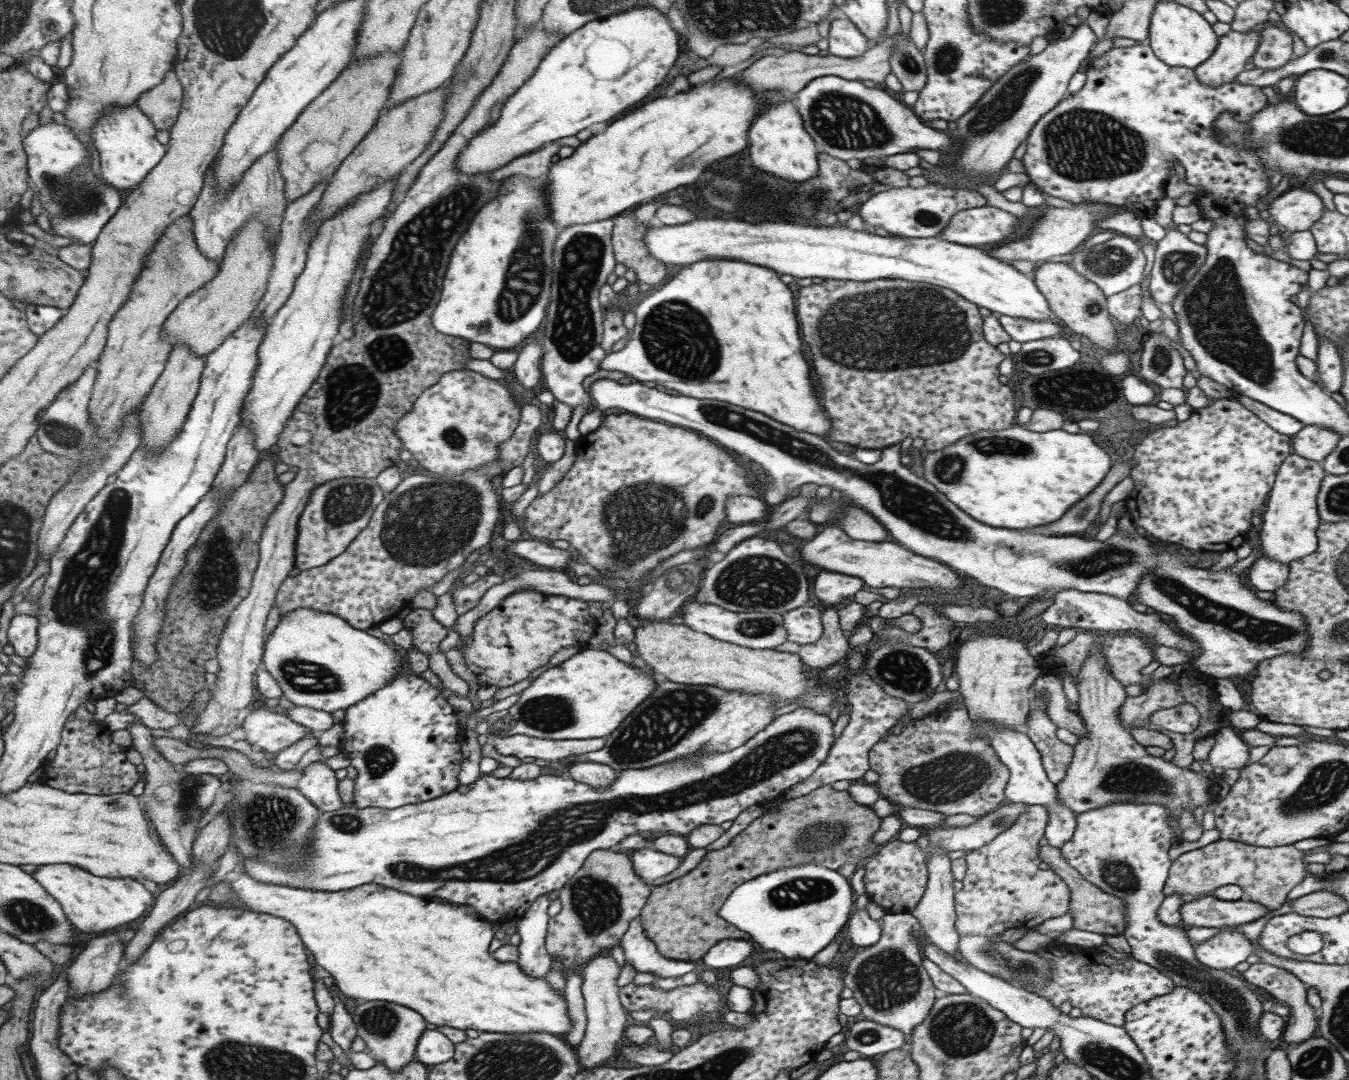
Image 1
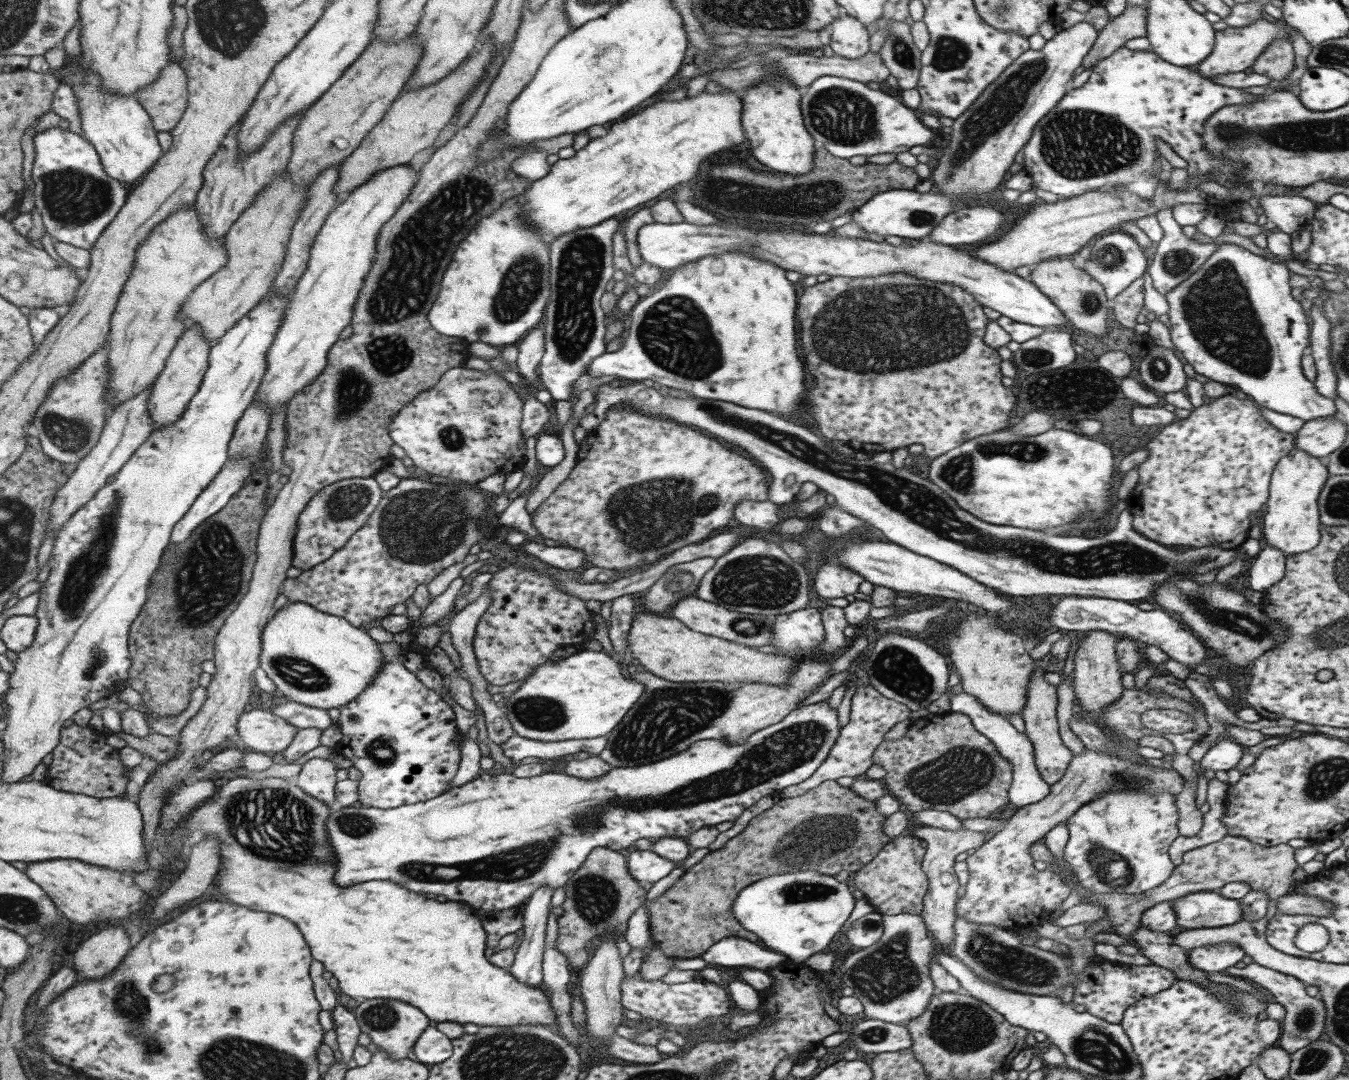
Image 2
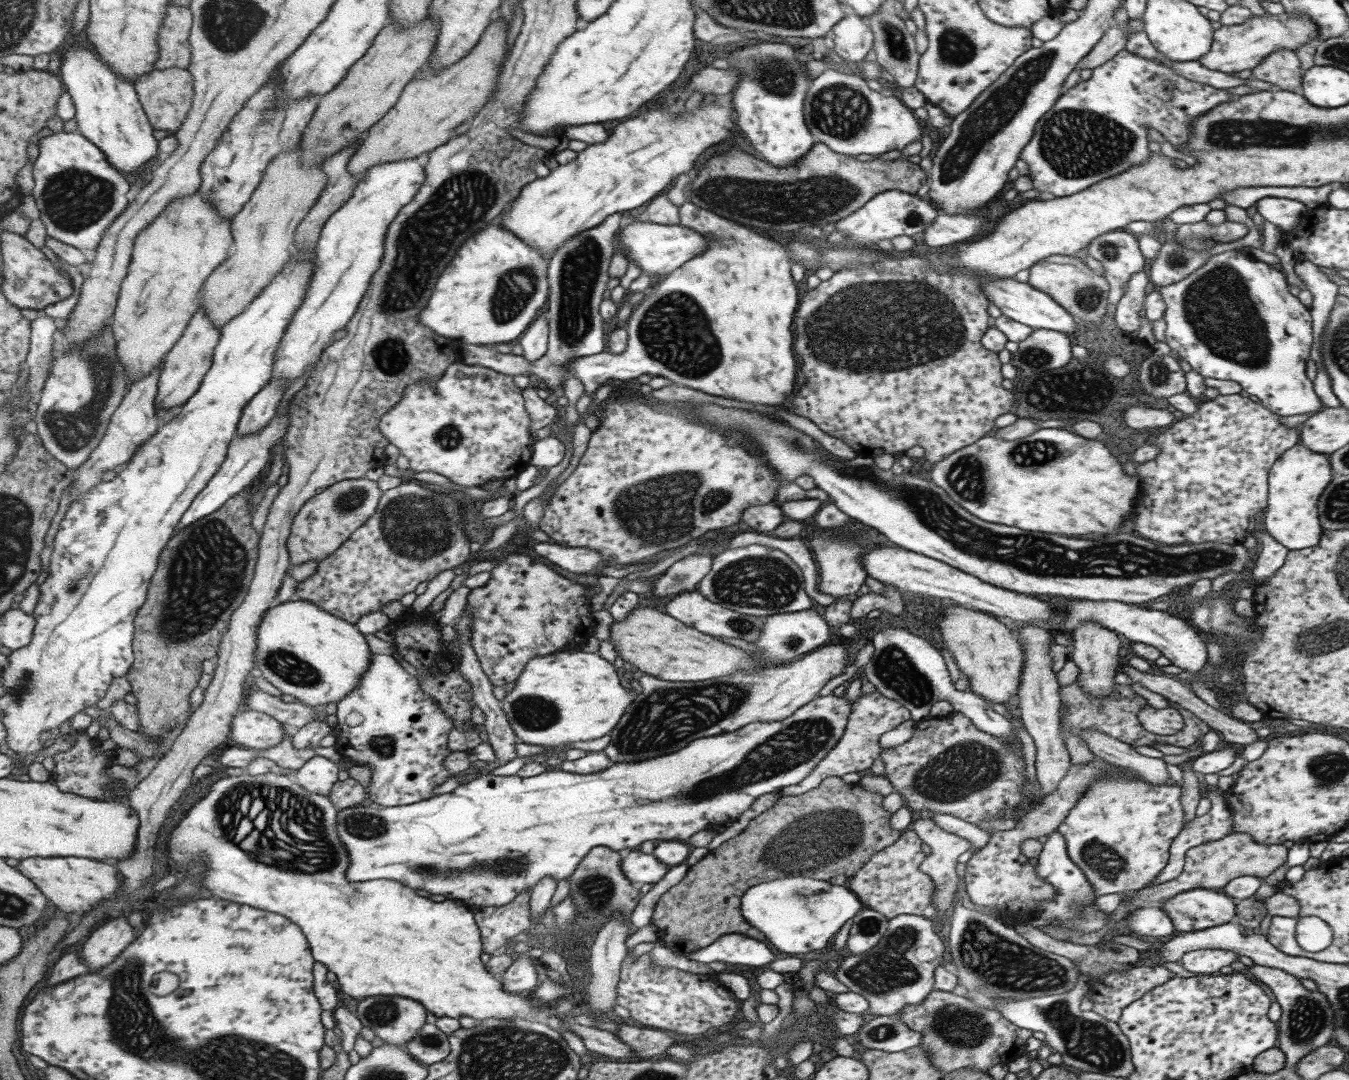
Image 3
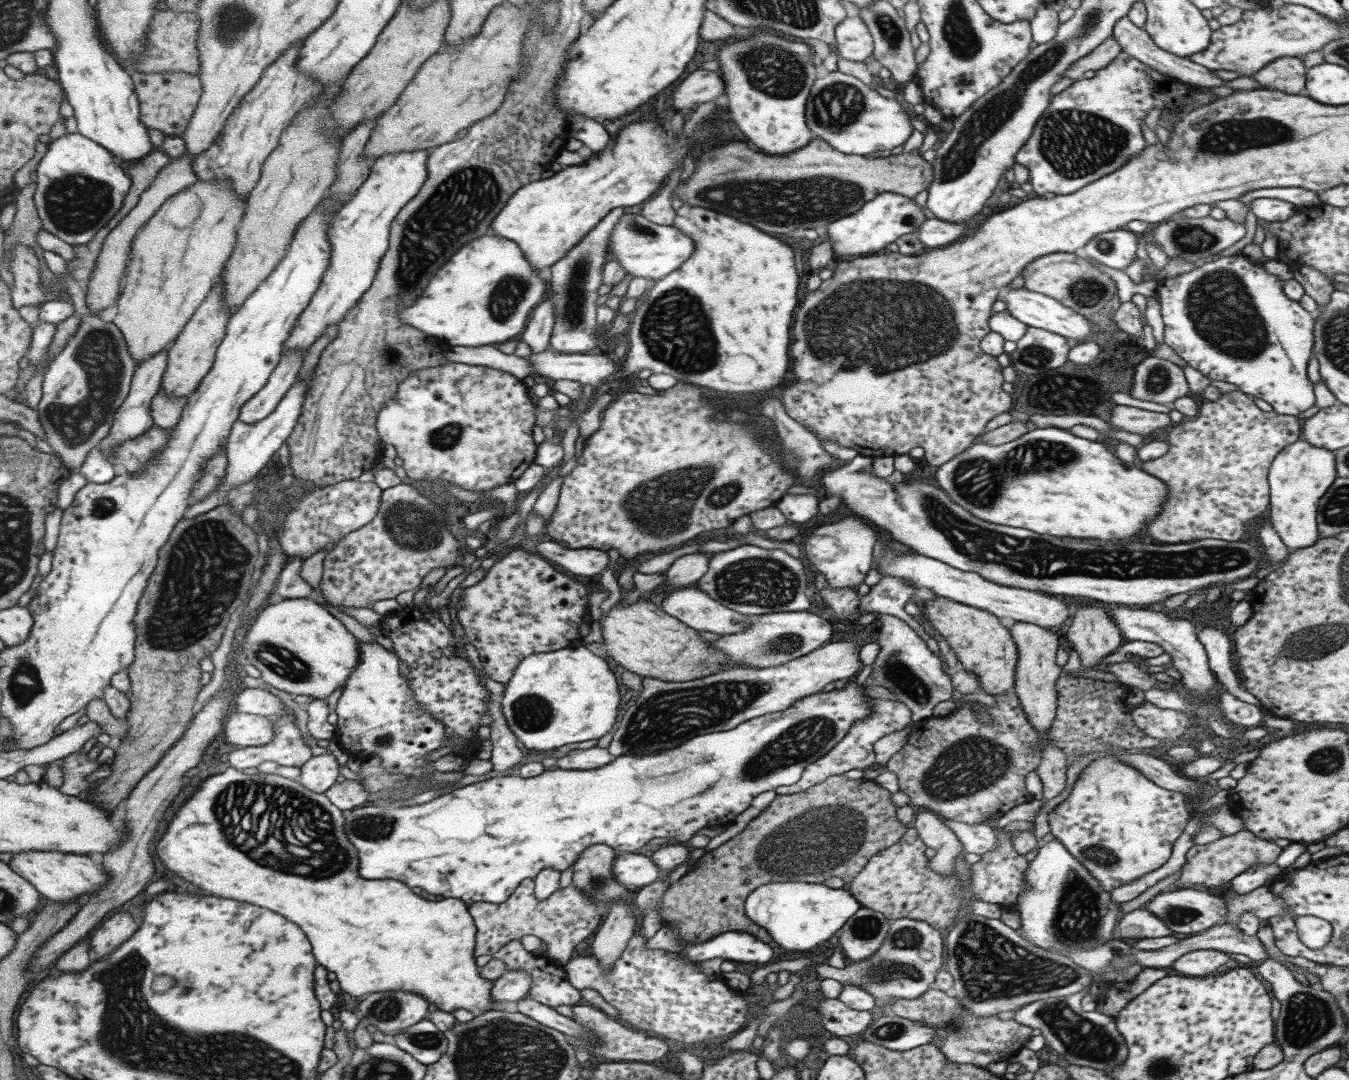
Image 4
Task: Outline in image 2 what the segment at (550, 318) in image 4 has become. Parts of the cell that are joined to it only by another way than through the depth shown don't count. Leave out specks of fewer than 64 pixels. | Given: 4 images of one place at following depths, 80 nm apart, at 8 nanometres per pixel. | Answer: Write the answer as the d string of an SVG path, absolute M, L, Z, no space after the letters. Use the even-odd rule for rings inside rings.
M534 328L518 344L520 355L516 362L516 371L526 382L535 382L539 377L539 363L546 353L545 328Z

